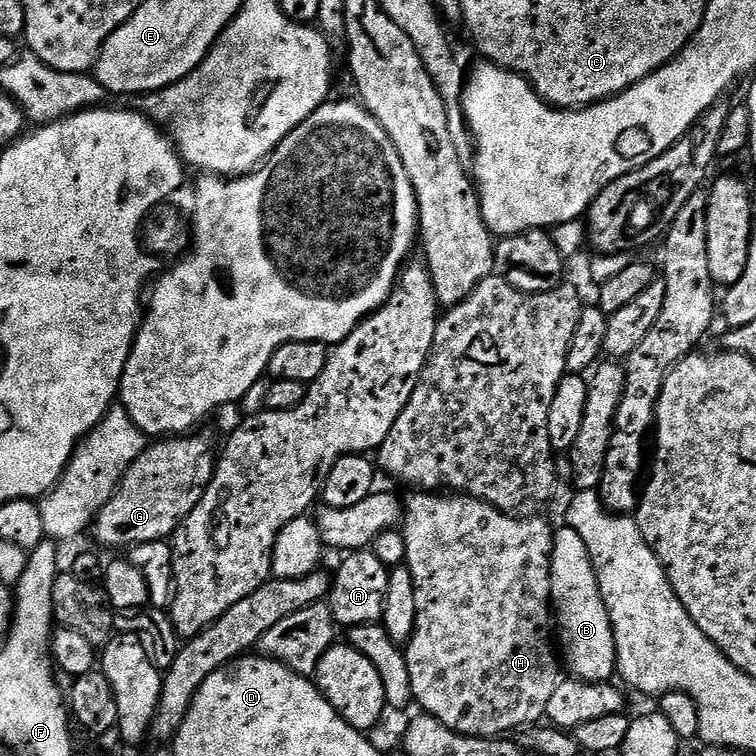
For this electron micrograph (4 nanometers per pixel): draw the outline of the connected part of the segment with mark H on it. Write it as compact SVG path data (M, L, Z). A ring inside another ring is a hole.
M416 490L409 500L405 499L402 504L402 531L404 533L404 541L406 542L406 550L408 558L406 567L410 574L413 575L414 595L417 603L417 620L413 628L411 639L406 644L404 657L406 658L406 666L410 670L410 686L412 687L412 699L417 705L421 704L423 711L429 716L438 718L438 722L442 722L446 726L450 726L455 732L466 733L468 736L486 736L489 738L499 737L501 734L512 734L517 730L527 729L529 726L535 725L537 722L545 719L548 711L548 703L550 697L554 695L554 690L560 685L562 679L562 664L558 659L558 648L554 643L554 613L552 611L552 538L554 535L553 525L548 525L540 516L524 516L519 520L519 515L513 514L511 511L496 508L493 504L488 504L485 500L480 500L477 496L469 494L441 494L436 490Z

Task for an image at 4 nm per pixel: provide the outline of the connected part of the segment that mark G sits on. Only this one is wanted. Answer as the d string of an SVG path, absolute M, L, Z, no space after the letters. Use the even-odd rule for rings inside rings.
M180 434L149 443L143 454L124 471L112 500L97 516L94 533L98 543L108 548L127 549L155 540L168 540L175 533L204 497L216 470L218 456L215 451L212 453L211 442L196 435L200 434Z

